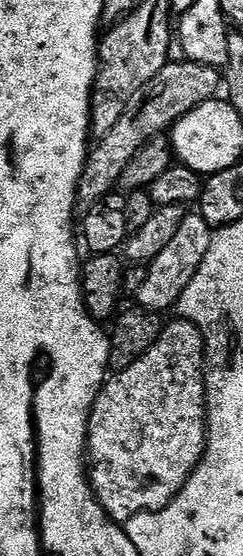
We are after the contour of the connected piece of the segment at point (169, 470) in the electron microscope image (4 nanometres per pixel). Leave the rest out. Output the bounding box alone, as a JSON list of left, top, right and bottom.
[88,318,206,522]

